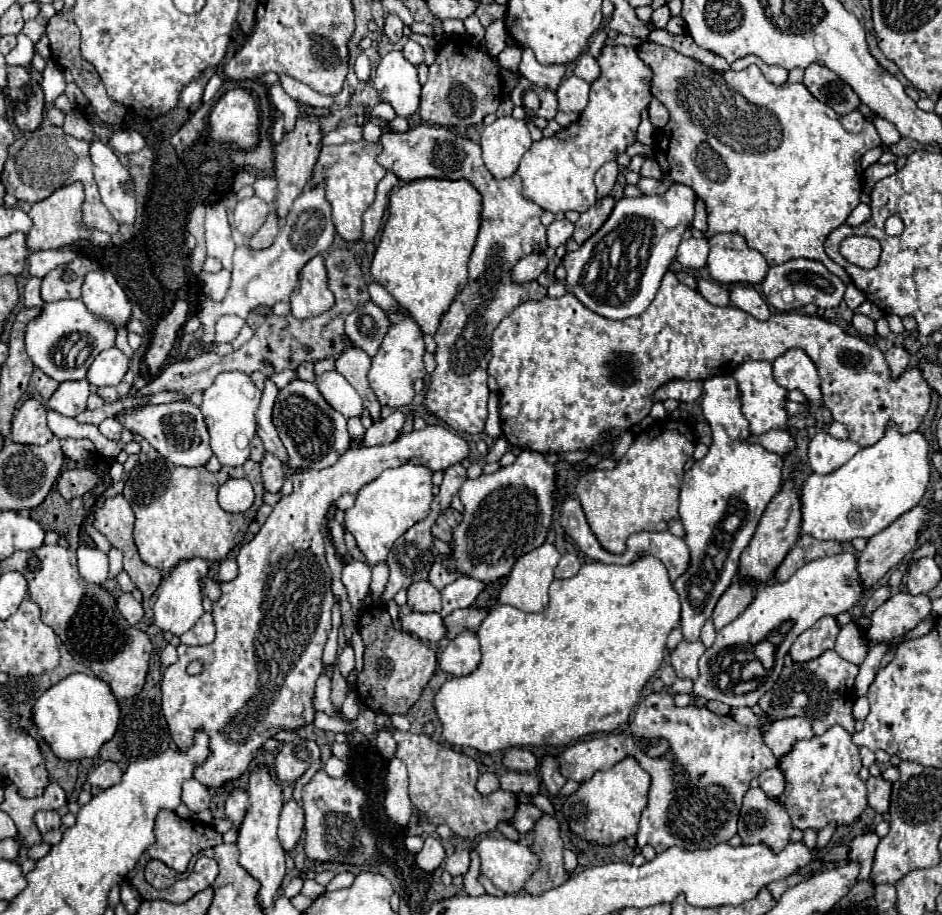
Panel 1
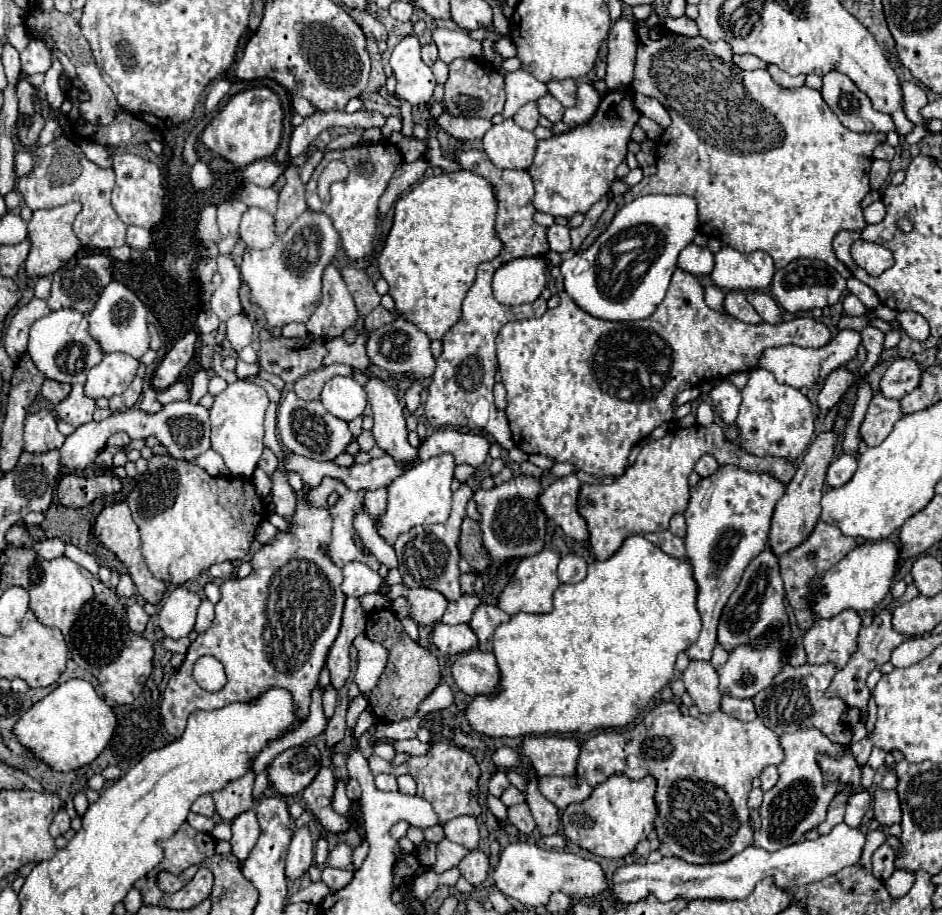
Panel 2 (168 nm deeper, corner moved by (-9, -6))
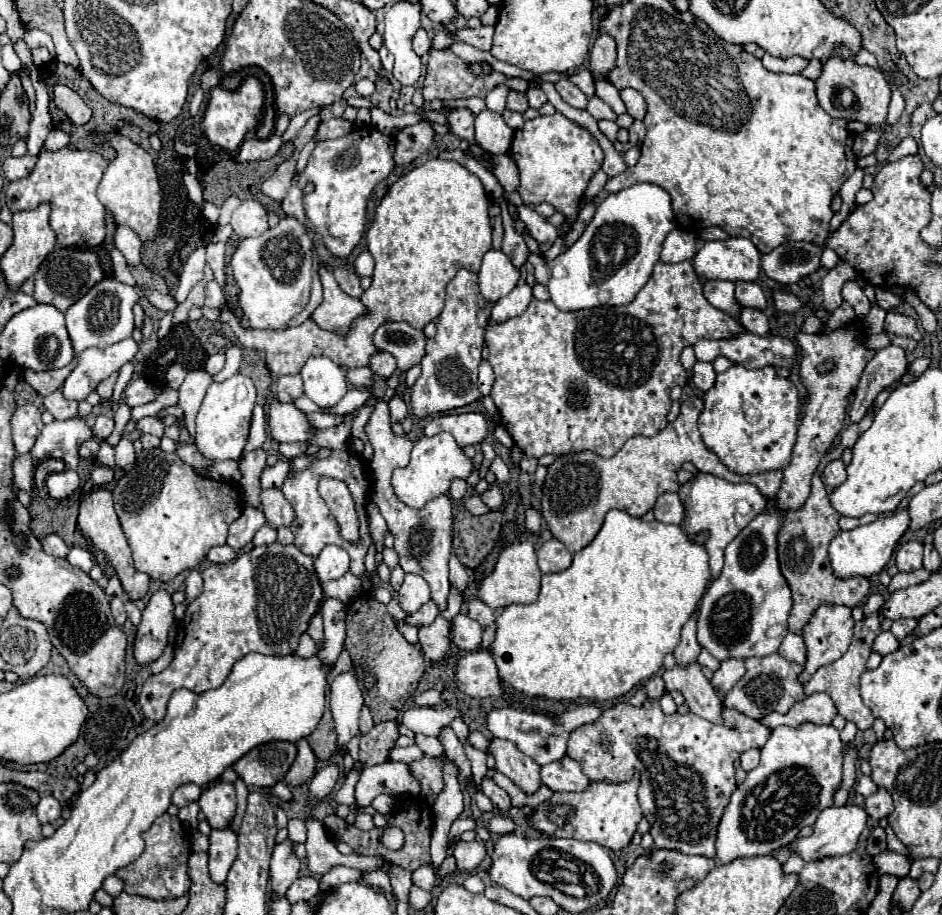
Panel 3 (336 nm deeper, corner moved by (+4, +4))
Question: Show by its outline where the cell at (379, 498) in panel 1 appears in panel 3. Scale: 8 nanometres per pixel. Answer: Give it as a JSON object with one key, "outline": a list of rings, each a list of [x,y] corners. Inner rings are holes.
{"outline":[[[441,432],[433,438],[421,438],[411,452],[411,462],[405,468],[397,468],[391,478],[391,486],[395,496],[411,508],[425,508],[425,504],[441,494],[449,492],[449,484],[453,478],[467,478],[473,470],[473,462],[463,454],[463,450],[455,444],[455,438],[447,432]]]}

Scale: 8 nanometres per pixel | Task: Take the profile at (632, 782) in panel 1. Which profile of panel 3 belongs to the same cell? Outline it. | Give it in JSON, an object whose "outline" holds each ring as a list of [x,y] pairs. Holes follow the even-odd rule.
{"outline":[[[635,774],[629,782],[591,782],[583,792],[555,792],[549,800],[535,808],[531,818],[531,826],[559,838],[573,838],[585,842],[597,842],[609,850],[625,848],[639,820],[643,818],[639,802],[637,802],[637,786],[639,774]]]}

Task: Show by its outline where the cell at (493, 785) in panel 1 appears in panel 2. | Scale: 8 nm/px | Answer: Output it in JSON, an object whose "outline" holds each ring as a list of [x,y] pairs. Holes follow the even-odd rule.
{"outline":[[[498,771],[491,777],[488,785],[488,791],[493,796],[500,798],[504,790],[506,790],[510,785],[510,781],[508,780],[505,772]]]}

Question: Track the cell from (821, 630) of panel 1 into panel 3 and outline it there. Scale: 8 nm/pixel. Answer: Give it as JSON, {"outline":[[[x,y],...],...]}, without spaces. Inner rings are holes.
{"outline":[[[821,604],[813,618],[803,626],[801,630],[801,638],[807,646],[807,662],[805,662],[805,672],[803,672],[803,684],[825,664],[833,664],[835,660],[839,660],[849,644],[851,644],[851,638],[853,638],[853,616],[851,616],[851,608],[847,606],[837,606],[837,604]]]}

